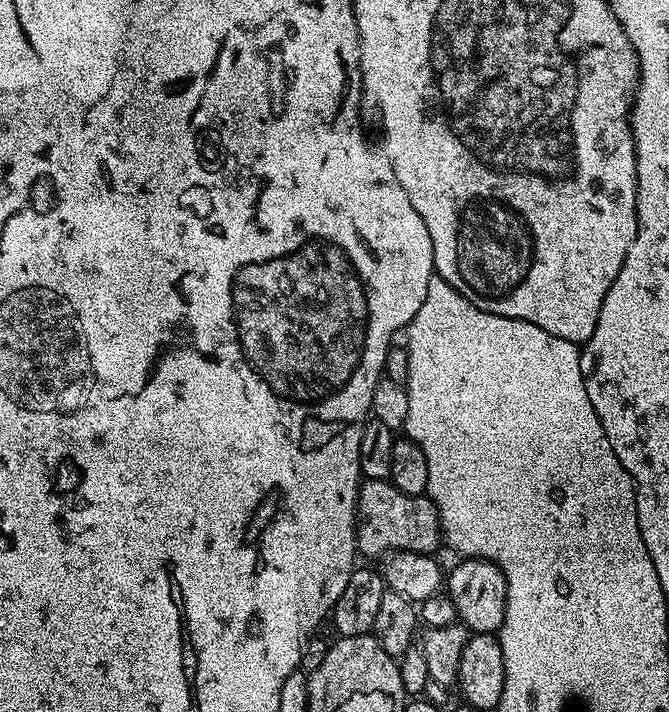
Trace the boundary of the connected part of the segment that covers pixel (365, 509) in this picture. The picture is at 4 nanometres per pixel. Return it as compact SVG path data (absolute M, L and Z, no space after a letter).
M364 480L360 485L356 506L358 509L356 551L361 557L380 556L379 558L384 558L394 552L423 552L425 554L432 554L435 553L436 547L441 547L440 519L436 513L436 507L432 505L427 495L407 496L402 494L402 490L398 490L388 480Z

